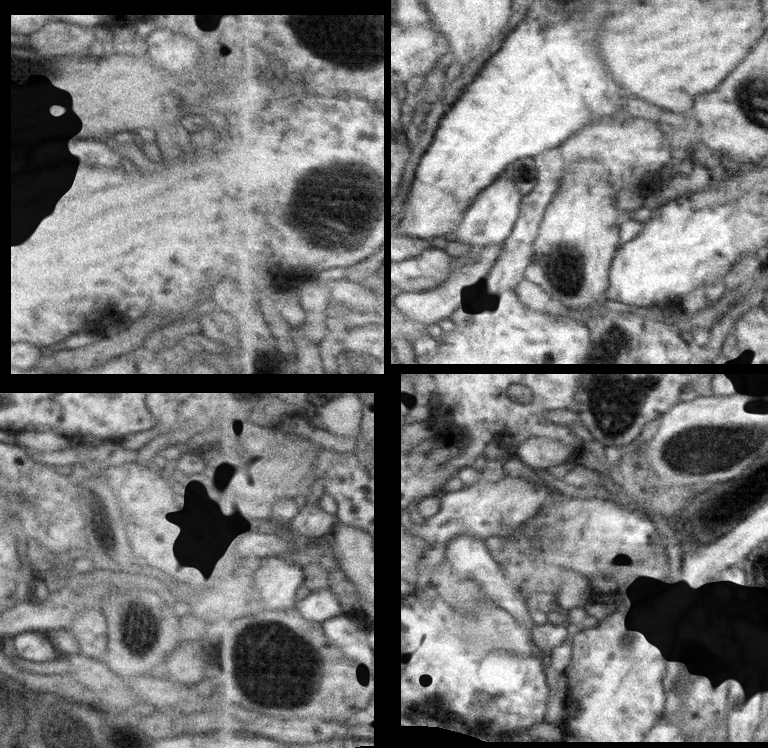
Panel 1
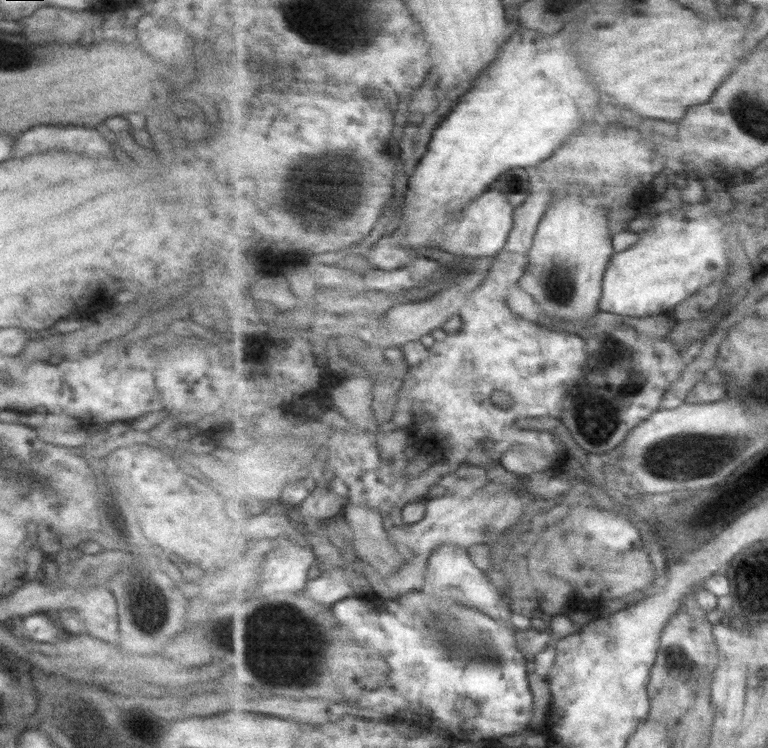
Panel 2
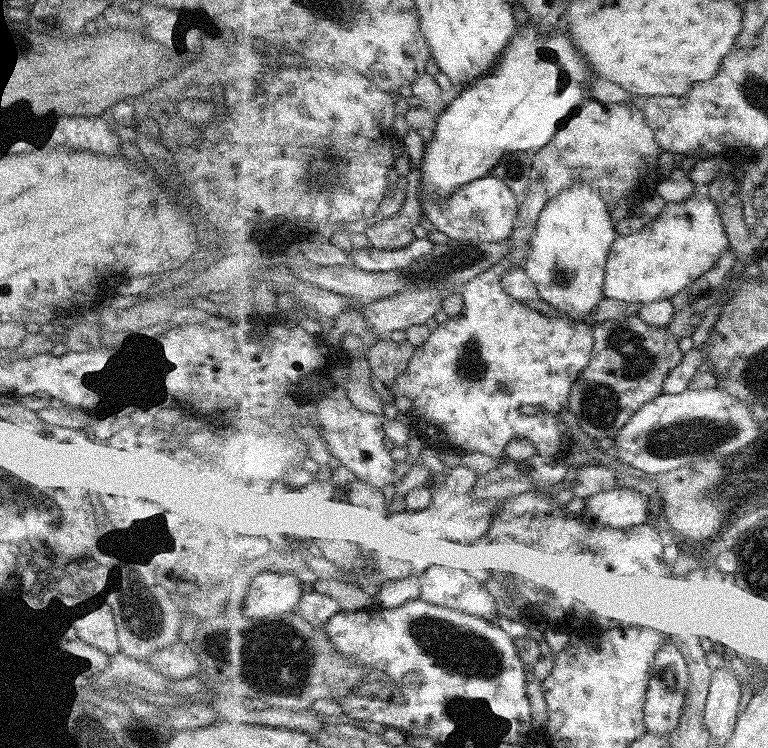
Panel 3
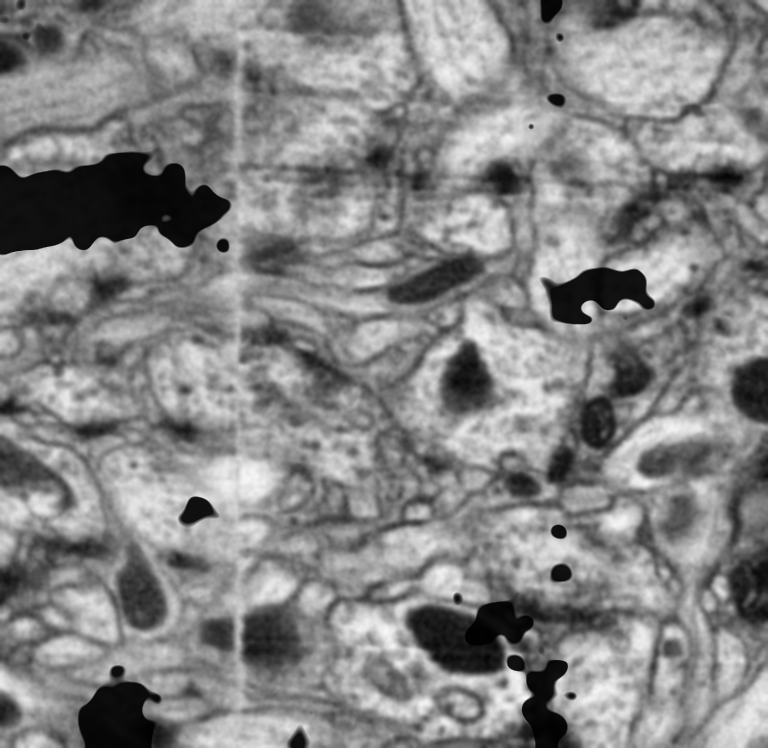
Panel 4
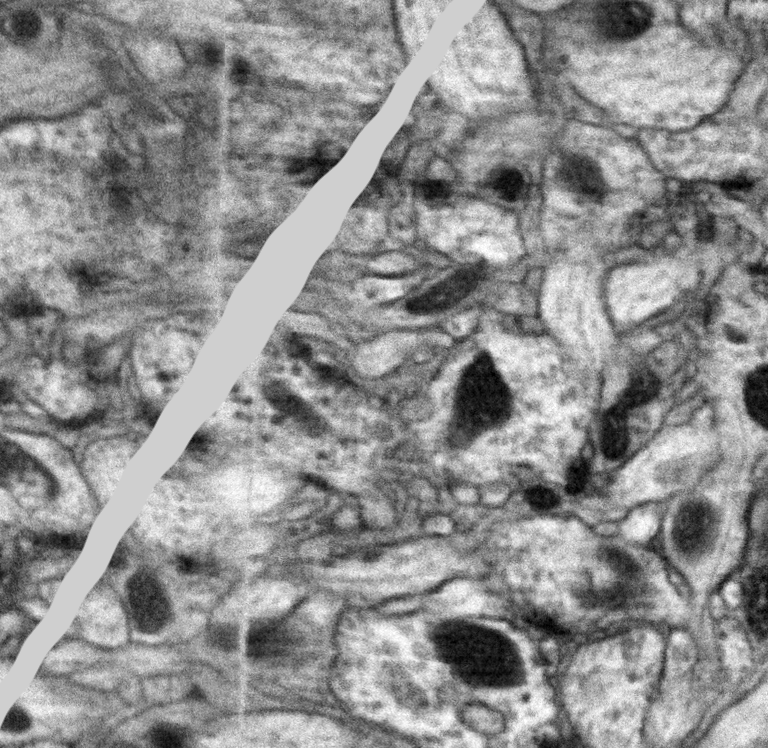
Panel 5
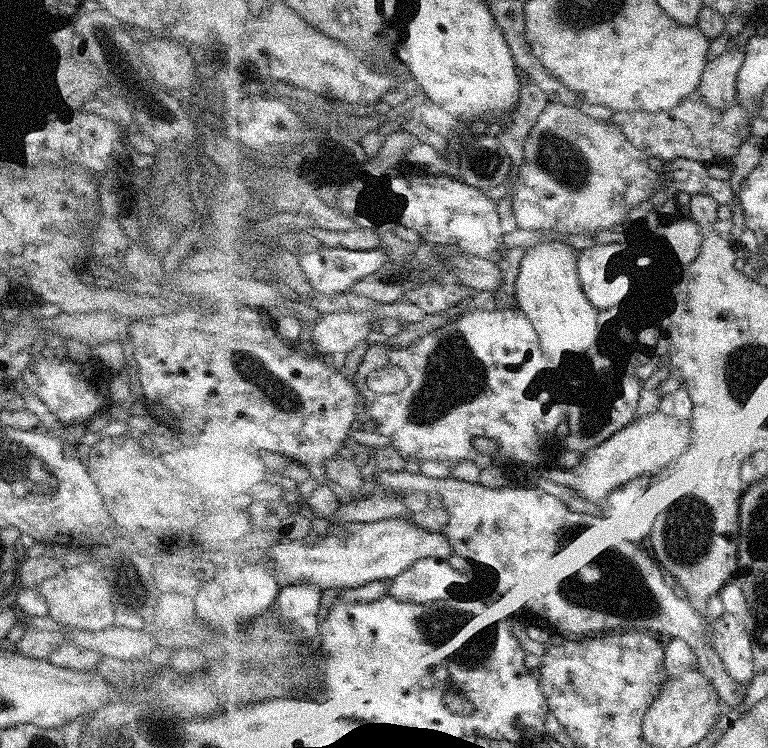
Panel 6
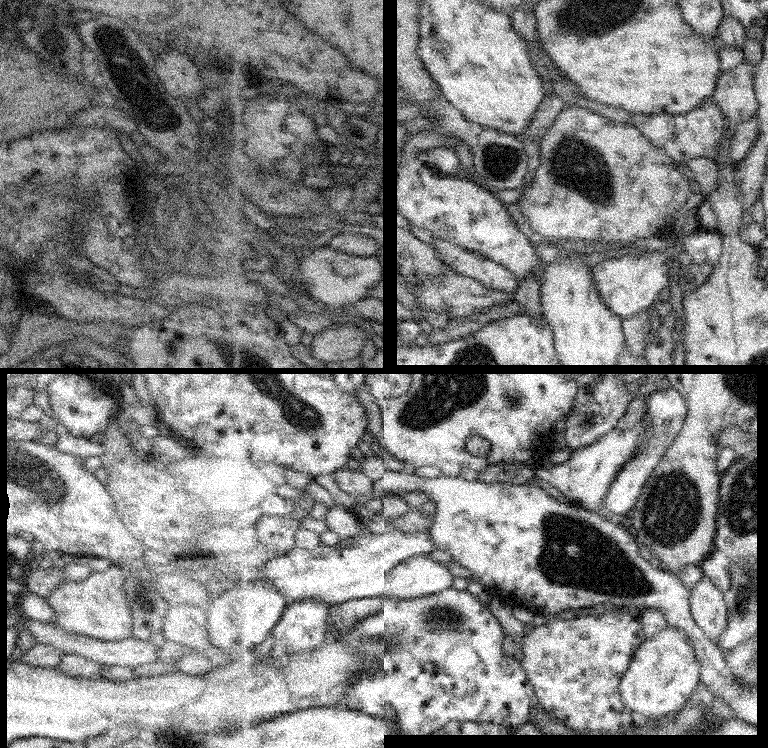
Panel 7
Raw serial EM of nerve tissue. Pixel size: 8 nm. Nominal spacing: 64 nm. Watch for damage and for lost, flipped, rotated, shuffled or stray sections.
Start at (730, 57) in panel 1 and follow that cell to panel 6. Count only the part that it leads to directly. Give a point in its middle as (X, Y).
(602, 33)

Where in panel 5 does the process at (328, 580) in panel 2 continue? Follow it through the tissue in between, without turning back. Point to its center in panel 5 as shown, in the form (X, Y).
(324, 611)

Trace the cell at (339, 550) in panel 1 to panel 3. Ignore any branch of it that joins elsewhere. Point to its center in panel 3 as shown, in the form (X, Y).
(370, 501)

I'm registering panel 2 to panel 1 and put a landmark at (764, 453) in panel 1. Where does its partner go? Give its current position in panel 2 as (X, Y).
(747, 459)

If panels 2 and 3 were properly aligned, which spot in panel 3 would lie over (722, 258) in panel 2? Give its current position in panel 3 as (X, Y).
(726, 243)

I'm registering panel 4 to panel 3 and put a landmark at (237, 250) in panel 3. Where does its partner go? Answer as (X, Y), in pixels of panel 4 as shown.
(232, 267)

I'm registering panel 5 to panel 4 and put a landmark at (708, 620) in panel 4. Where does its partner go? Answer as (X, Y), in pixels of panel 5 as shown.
(716, 625)

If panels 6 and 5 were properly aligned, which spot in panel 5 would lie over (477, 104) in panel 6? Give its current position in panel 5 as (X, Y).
(494, 119)

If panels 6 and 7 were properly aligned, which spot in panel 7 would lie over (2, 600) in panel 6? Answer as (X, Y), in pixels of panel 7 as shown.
(16, 611)

